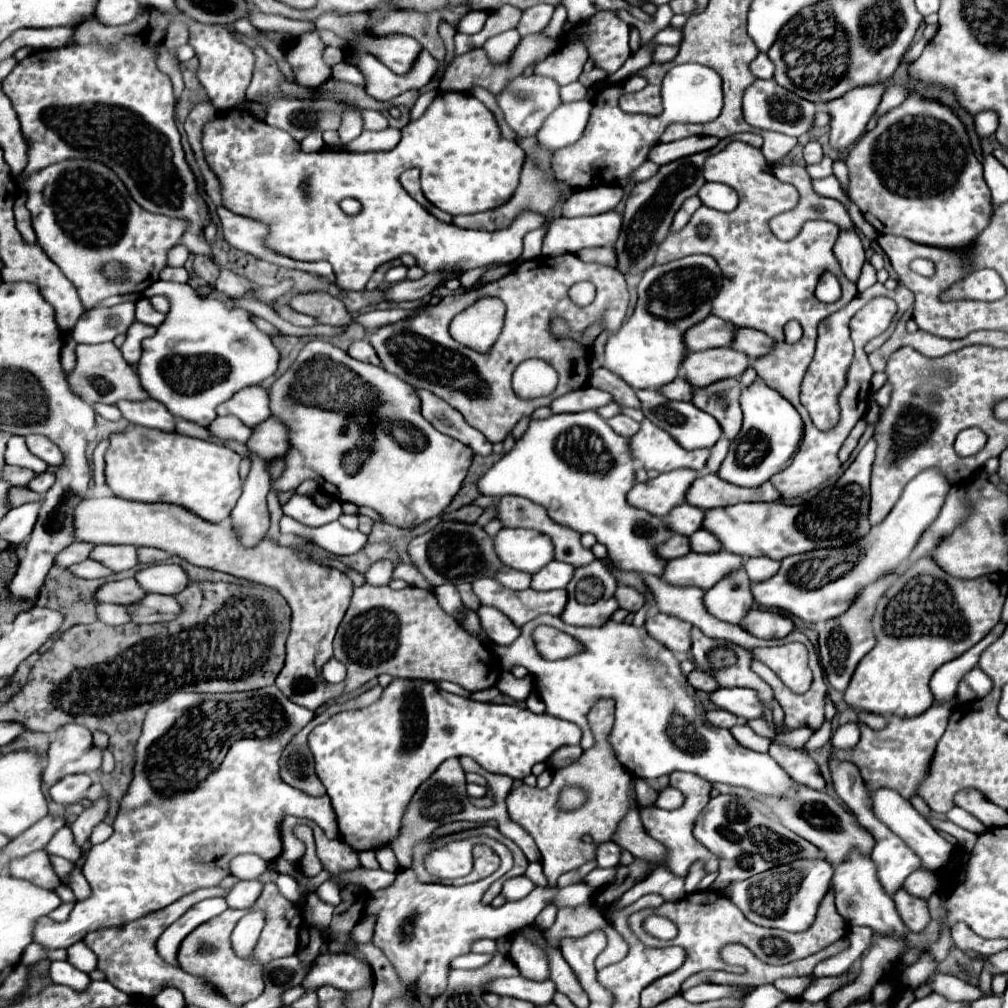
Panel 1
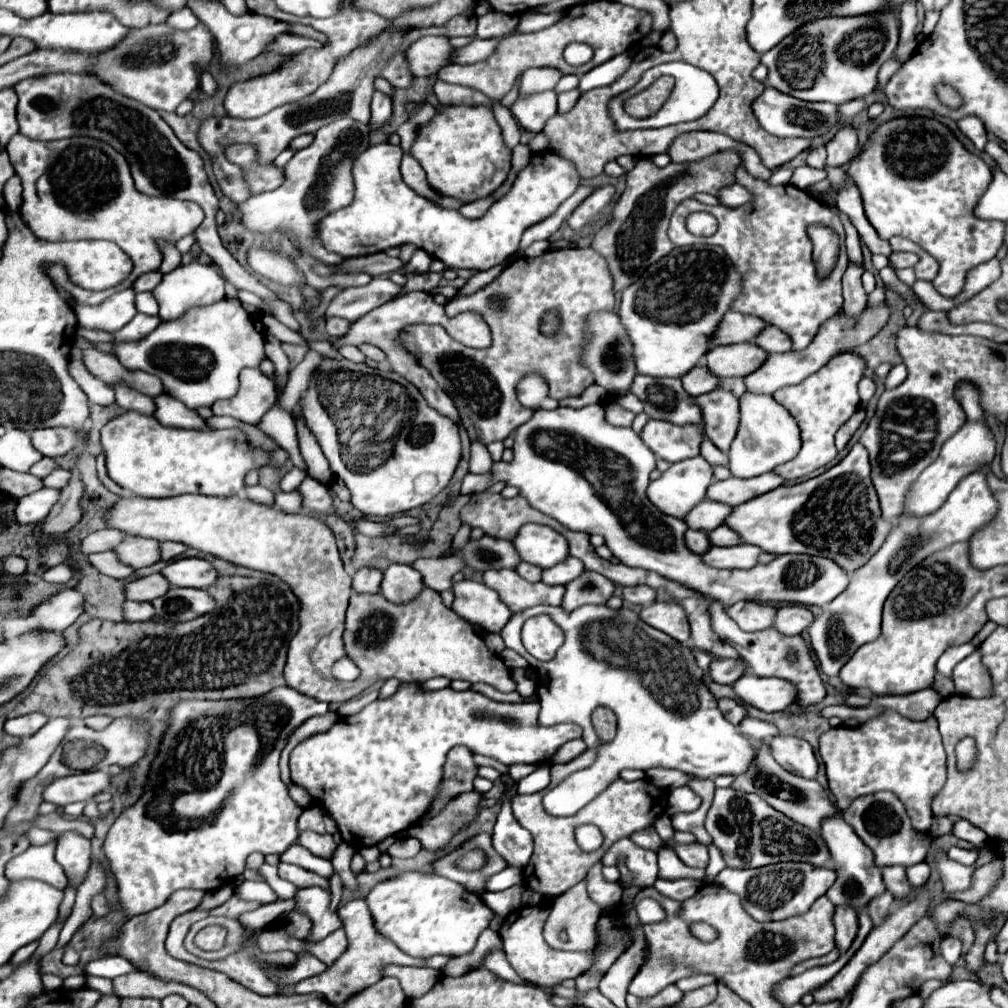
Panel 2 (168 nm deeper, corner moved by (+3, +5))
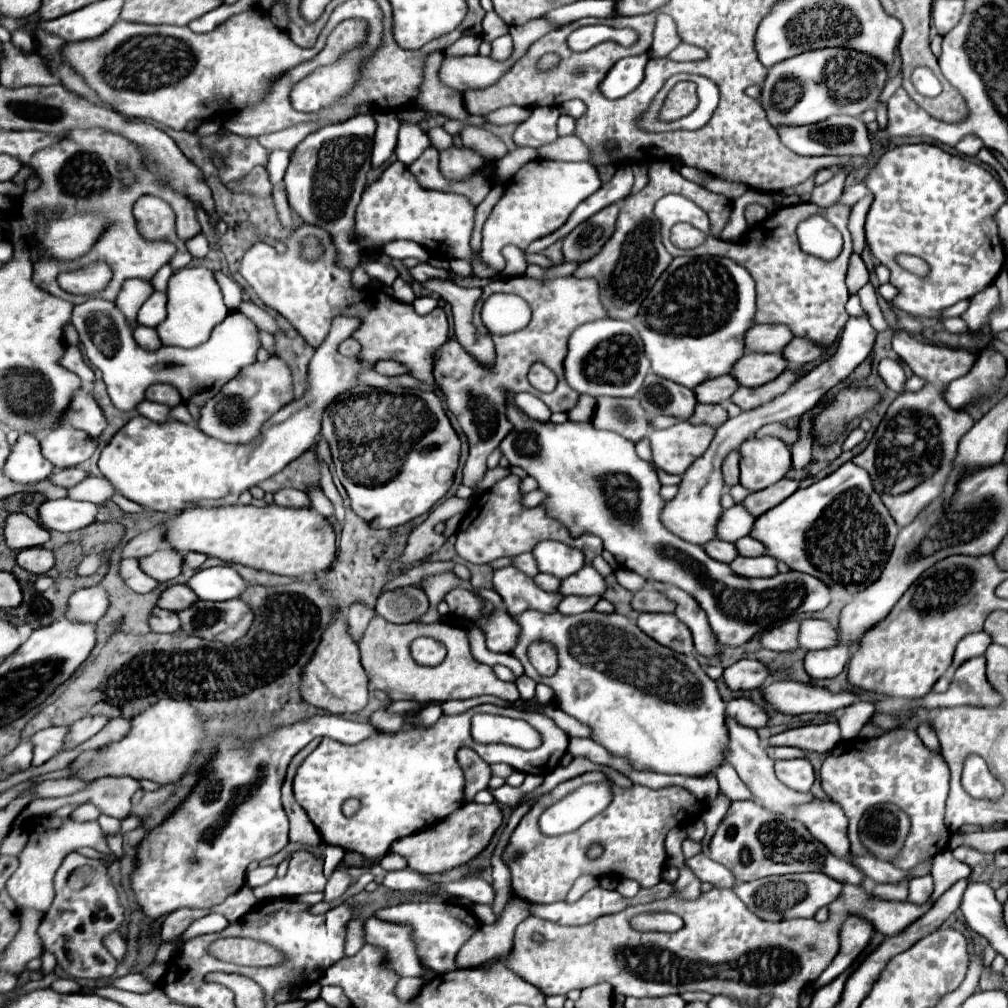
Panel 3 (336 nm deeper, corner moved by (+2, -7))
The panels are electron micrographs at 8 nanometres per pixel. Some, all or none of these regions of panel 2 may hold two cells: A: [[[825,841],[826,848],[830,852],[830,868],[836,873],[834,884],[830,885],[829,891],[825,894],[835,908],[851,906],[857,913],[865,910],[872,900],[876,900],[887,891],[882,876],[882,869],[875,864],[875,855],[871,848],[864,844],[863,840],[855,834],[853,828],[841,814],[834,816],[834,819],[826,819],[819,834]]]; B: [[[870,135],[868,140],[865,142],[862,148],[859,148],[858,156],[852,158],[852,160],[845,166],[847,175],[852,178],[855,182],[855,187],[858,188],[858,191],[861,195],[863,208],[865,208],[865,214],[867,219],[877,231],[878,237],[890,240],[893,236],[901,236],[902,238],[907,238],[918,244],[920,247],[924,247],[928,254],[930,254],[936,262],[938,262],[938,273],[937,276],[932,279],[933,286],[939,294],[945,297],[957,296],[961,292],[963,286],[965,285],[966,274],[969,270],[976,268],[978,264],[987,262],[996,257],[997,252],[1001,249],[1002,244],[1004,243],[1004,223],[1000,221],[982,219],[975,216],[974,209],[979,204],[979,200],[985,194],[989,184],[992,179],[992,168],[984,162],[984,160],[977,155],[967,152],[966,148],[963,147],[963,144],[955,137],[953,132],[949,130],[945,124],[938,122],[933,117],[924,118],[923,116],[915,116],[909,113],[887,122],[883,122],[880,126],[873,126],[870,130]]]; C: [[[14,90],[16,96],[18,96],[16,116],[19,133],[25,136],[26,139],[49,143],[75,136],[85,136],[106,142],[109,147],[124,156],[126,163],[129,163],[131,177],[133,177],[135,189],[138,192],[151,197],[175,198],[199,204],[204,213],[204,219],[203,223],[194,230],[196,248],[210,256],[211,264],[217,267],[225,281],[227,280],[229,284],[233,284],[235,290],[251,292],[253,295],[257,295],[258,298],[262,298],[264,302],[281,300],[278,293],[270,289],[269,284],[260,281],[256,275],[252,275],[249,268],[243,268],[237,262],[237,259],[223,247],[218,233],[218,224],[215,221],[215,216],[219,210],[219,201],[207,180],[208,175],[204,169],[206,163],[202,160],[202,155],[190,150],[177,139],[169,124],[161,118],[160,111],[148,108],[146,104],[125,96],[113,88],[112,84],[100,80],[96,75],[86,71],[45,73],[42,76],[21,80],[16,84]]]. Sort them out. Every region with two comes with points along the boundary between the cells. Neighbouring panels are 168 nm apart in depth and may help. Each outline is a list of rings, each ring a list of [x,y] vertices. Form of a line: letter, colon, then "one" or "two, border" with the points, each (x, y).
A: one
B: one
C: one

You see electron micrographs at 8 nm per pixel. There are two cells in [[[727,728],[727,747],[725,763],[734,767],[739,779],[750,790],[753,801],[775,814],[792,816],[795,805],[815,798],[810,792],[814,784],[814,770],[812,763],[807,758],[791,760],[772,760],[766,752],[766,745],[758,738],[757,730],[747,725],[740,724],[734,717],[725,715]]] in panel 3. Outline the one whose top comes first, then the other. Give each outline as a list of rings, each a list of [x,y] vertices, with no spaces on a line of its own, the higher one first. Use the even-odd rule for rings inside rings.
[[[725,715],[725,726],[727,728],[725,763],[734,767],[735,772],[738,773],[739,779],[741,779],[743,784],[746,784],[746,787],[750,790],[753,801],[757,801],[758,804],[769,809],[770,812],[787,817],[792,816],[795,805],[800,805],[805,803],[805,801],[815,798],[810,791],[801,793],[791,790],[776,778],[773,767],[775,760],[768,757],[766,745],[758,738],[756,729],[740,724],[734,717],[728,715]]]
[[[807,758],[777,760],[773,767],[776,778],[791,790],[807,793],[815,782],[812,763]]]

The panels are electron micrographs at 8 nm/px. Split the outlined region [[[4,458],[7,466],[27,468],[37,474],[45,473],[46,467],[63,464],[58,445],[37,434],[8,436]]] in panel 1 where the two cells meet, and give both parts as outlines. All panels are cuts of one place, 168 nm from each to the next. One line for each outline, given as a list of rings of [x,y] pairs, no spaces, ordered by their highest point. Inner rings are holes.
[[[30,434],[25,436],[26,446],[33,455],[48,464],[48,466],[62,466],[63,454],[54,442],[44,435]]]
[[[8,436],[4,458],[7,466],[27,468],[37,474],[45,473],[46,467],[49,467],[43,459],[39,459],[28,450],[25,436]]]

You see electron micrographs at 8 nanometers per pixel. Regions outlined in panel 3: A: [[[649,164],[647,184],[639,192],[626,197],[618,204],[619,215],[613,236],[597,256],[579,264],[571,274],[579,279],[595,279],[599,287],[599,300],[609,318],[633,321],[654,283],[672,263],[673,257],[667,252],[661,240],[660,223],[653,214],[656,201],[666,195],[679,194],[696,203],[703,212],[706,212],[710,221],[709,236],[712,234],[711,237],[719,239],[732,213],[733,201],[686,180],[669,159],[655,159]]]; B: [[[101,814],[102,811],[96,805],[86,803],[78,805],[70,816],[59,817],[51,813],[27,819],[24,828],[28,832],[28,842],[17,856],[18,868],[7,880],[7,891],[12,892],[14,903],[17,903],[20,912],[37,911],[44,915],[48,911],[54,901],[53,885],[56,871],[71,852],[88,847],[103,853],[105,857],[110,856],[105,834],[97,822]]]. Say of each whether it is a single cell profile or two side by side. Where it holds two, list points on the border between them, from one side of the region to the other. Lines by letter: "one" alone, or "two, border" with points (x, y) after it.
A: one
B: two, border (70, 815), (77, 821), (96, 820)

